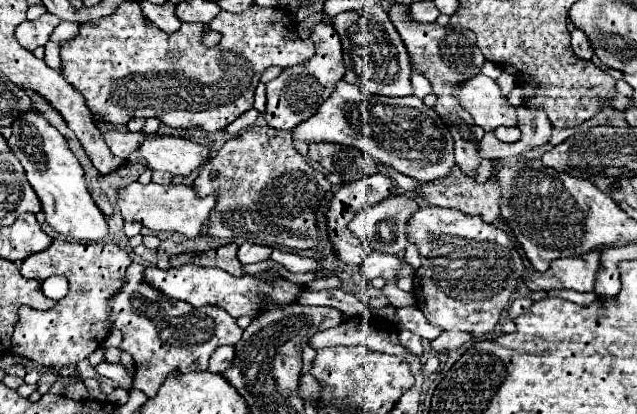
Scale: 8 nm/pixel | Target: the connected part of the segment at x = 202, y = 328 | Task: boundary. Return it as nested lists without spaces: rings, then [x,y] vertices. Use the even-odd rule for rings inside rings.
[[[132,263],[126,271],[126,287],[110,299],[110,309],[112,309],[112,323],[114,327],[122,333],[122,343],[120,349],[130,351],[136,363],[136,373],[134,373],[134,389],[146,393],[148,397],[154,397],[158,387],[164,383],[166,375],[182,375],[182,373],[194,373],[194,371],[206,371],[208,369],[208,359],[210,355],[220,347],[220,345],[236,345],[238,339],[242,337],[242,329],[236,325],[236,319],[230,317],[224,309],[204,305],[204,307],[190,307],[188,303],[176,301],[176,299],[166,299],[158,295],[158,291],[146,287],[142,283],[142,265]]]

